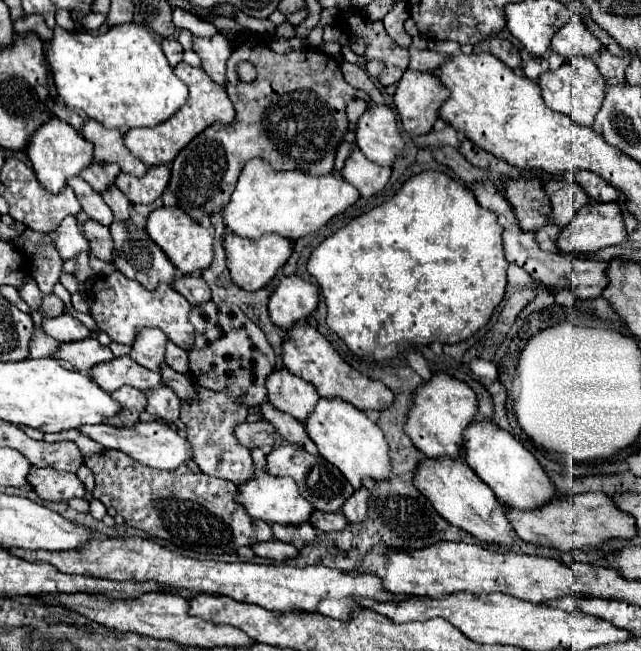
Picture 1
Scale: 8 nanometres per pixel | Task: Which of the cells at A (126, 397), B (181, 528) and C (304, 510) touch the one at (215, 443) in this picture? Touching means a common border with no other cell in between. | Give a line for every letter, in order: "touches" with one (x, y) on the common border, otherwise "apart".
A: apart
B: touches (219, 477)
C: touches (249, 480)

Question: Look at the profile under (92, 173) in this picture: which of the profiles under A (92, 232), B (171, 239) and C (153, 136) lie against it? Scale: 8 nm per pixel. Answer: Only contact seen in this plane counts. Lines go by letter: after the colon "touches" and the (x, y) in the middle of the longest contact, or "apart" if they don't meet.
A: apart
B: apart
C: apart

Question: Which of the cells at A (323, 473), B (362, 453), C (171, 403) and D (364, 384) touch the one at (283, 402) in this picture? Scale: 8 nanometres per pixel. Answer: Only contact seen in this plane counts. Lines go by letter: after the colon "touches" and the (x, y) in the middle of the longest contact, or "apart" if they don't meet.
A: apart
B: touches (312, 411)
C: apart
D: touches (304, 380)

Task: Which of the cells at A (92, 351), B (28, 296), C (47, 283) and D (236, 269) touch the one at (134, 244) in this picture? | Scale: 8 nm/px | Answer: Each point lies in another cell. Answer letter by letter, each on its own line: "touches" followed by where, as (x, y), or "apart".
A: apart
B: apart
C: apart
D: apart

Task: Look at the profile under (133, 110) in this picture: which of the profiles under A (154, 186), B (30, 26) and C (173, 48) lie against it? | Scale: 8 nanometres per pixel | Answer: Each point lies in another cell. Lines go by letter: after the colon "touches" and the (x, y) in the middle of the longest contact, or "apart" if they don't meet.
A: apart
B: touches (51, 38)
C: touches (164, 55)

